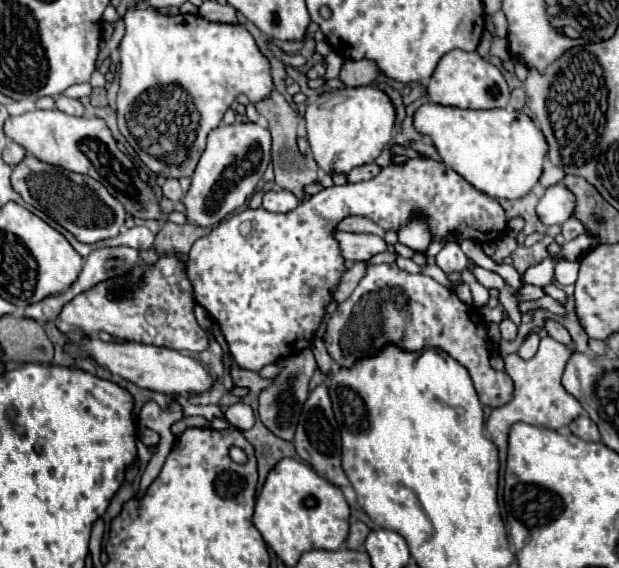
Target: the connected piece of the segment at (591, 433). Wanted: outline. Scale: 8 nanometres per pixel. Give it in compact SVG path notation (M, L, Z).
M587 415L577 417L577 419L571 423L569 429L571 429L573 435L577 435L577 437L581 437L581 439L585 439L585 441L599 441L599 439L601 439L597 425L595 425Z

